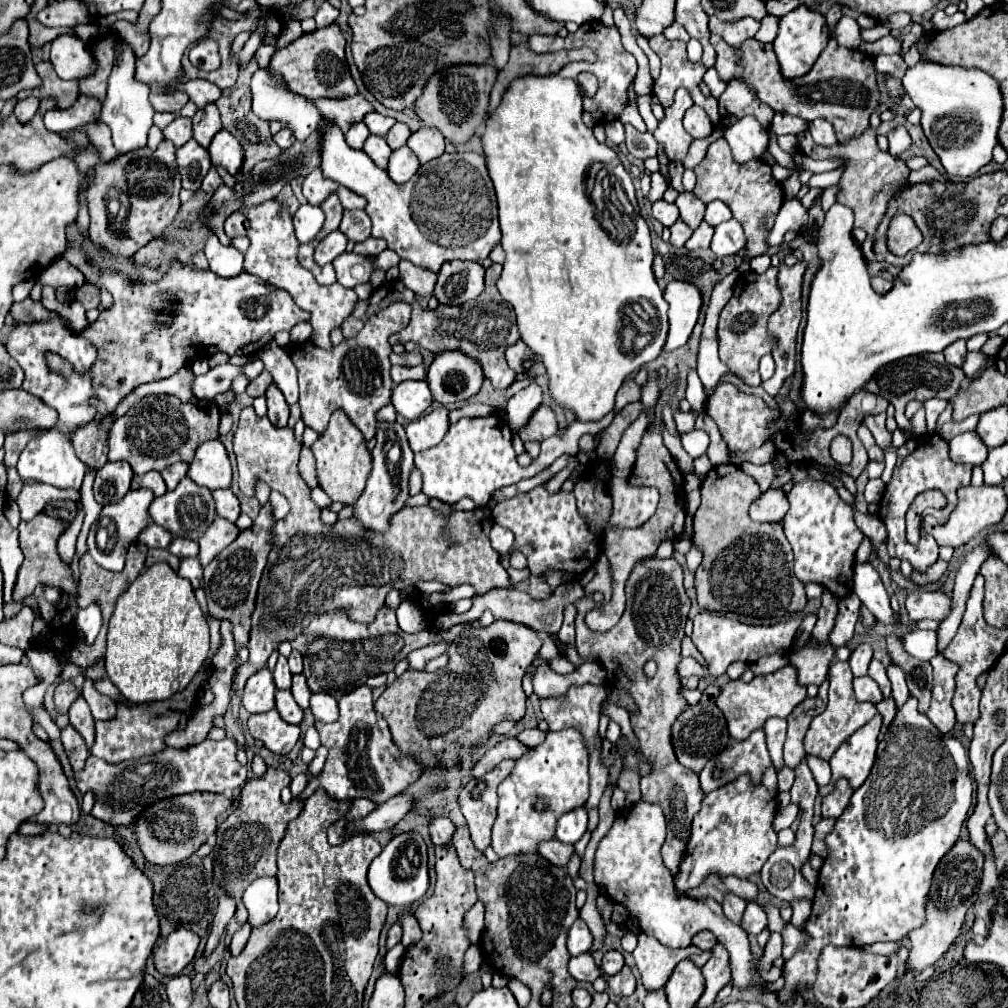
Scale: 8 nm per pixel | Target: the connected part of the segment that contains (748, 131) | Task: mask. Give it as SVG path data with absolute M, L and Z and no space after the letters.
M745 116L725 130L725 140L731 146L737 164L745 164L767 152L769 134L753 116Z

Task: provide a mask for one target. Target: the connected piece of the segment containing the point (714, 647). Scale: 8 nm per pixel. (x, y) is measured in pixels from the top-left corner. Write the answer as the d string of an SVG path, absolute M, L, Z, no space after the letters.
M701 612L693 618L691 640L695 642L697 650L703 654L709 674L717 678L717 676L723 676L727 666L737 660L741 660L745 664L753 664L767 654L785 652L787 648L793 646L793 638L795 638L799 624L801 624L801 618L783 620L775 626L749 626L749 624L741 624L741 622L727 616Z

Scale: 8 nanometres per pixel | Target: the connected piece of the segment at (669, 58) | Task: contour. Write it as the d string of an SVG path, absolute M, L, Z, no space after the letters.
M659 34L659 36L649 38L649 44L651 44L651 48L653 48L653 50L659 54L659 58L661 58L661 74L659 74L659 78L655 80L653 94L659 98L659 102L663 104L663 108L669 108L669 106L673 104L673 94L675 94L675 90L683 86L683 88L687 88L687 90L691 92L695 104L701 106L701 108L709 114L711 122L717 124L717 122L719 122L719 114L717 114L717 98L713 98L713 96L705 98L705 96L701 94L701 90L699 90L699 84L701 84L703 74L705 74L707 68L705 68L701 62L691 62L691 60L687 58L685 42L681 42L681 40L667 40L665 36Z

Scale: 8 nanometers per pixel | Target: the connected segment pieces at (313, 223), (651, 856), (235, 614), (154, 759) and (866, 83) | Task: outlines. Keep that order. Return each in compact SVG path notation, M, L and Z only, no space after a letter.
M305 204L301 206L295 216L293 216L293 226L295 226L295 236L301 244L307 244L307 242L313 242L315 236L321 232L323 228L323 222L325 222L325 214L321 212L319 206L311 206L311 204Z
M639 802L629 812L623 810L621 814L617 814L611 830L601 838L597 846L595 882L601 886L601 892L611 900L615 898L619 900L619 894L627 894L625 906L631 914L639 918L641 930L647 936L655 936L657 940L661 940L661 944L669 948L687 948L697 932L709 930L713 926L717 940L729 952L733 986L737 986L741 992L753 988L757 984L753 980L753 974L773 968L773 960L781 956L781 948L783 948L781 934L773 932L770 936L771 940L768 940L765 946L765 954L759 960L753 960L749 940L741 936L741 928L737 924L725 918L721 904L717 904L715 900L693 900L687 896L675 898L671 872L669 868L665 868L659 852L661 842L665 842L665 832L667 832L665 816L657 804Z
M263 506L261 514L253 522L253 526L245 532L239 532L239 536L221 552L213 562L205 568L205 594L209 612L215 618L227 618L233 624L233 638L237 648L247 644L249 630L251 630L251 612L255 608L255 594L261 580L261 574L267 564L267 554L271 550L269 546L269 532L273 526L271 508Z
M231 738L213 742L203 740L201 744L189 748L165 748L165 752L143 756L139 760L129 760L121 764L109 764L97 760L95 756L87 758L85 770L75 774L77 788L81 792L95 792L93 816L111 824L131 826L135 816L151 802L165 796L189 794L189 792L233 792L243 786L247 780L247 766L237 762L237 744Z
M711 36L711 44L717 52L717 74L723 82L745 80L745 84L749 84L755 90L759 100L771 106L775 112L787 112L807 122L815 118L829 120L841 144L859 136L865 128L869 128L869 118L879 108L881 92L877 86L877 72L873 58L865 56L859 50L839 46L835 38L829 40L829 46L821 52L811 72L793 80L785 80L785 76L781 76L779 60L771 44L763 44L755 38L745 40L745 44L741 46L741 56L745 60L743 66L735 62L737 54L725 44L725 40L721 40L721 36Z

